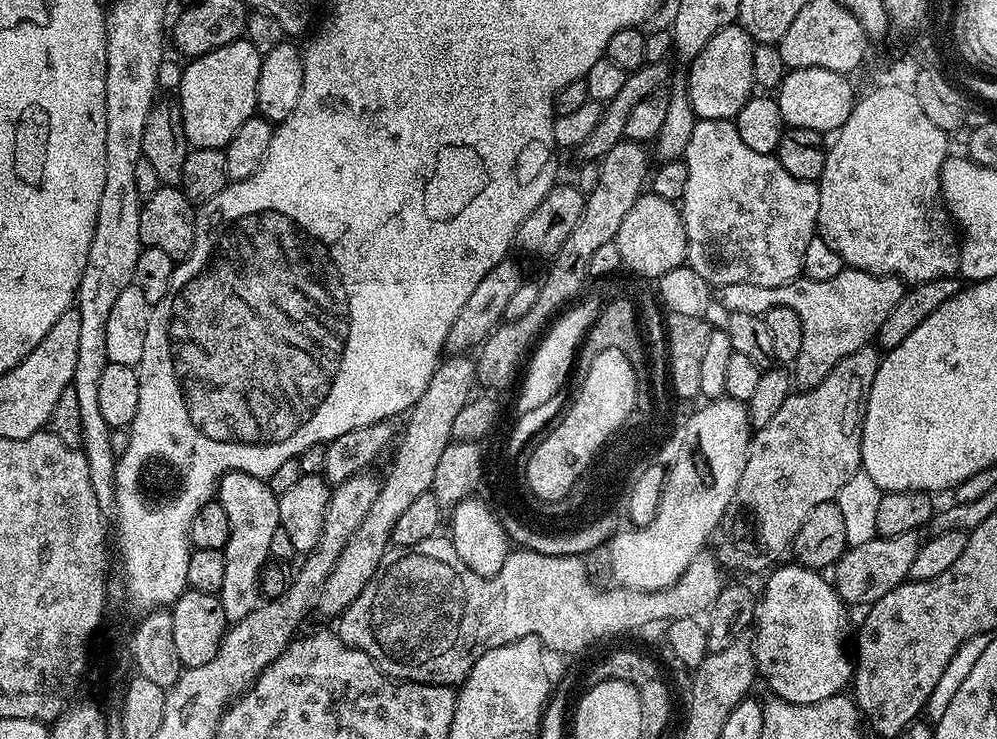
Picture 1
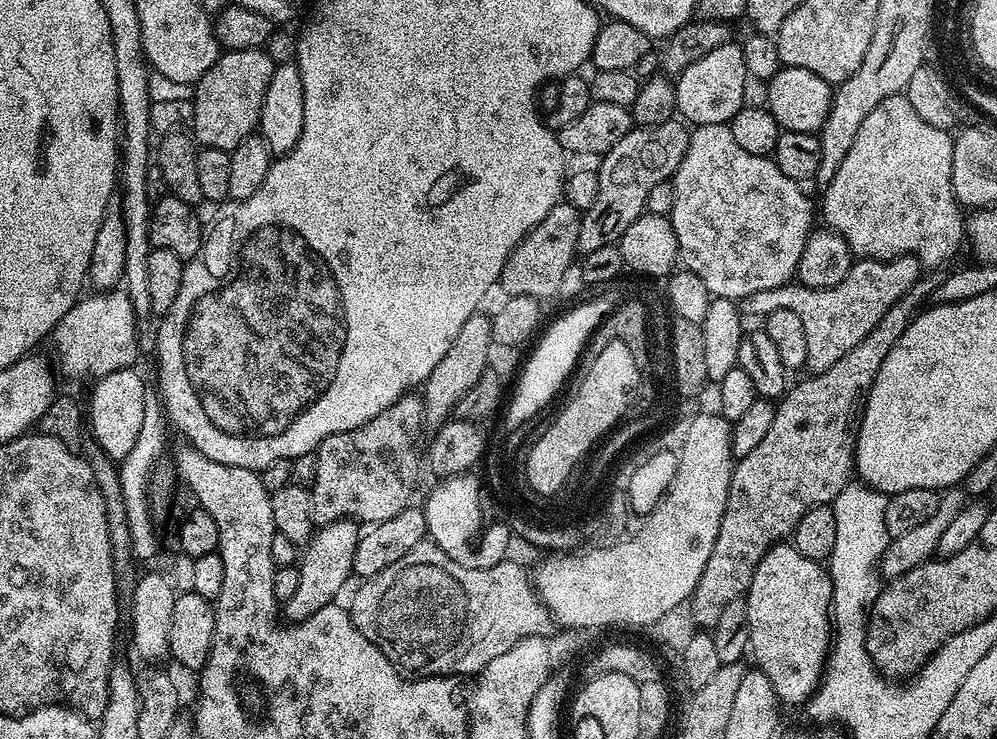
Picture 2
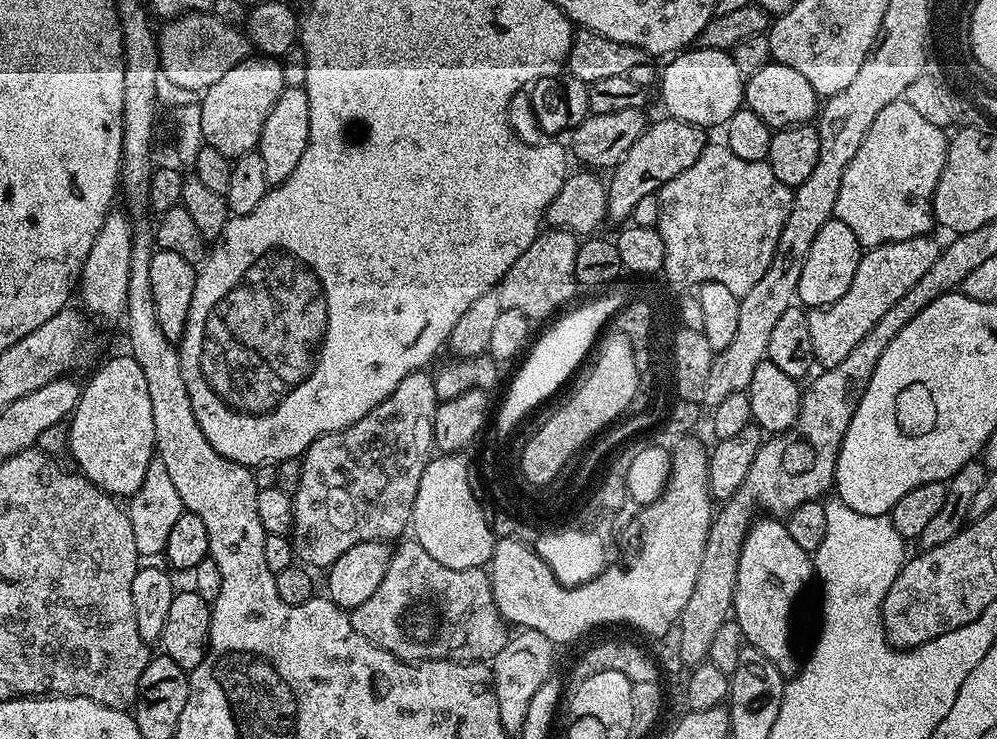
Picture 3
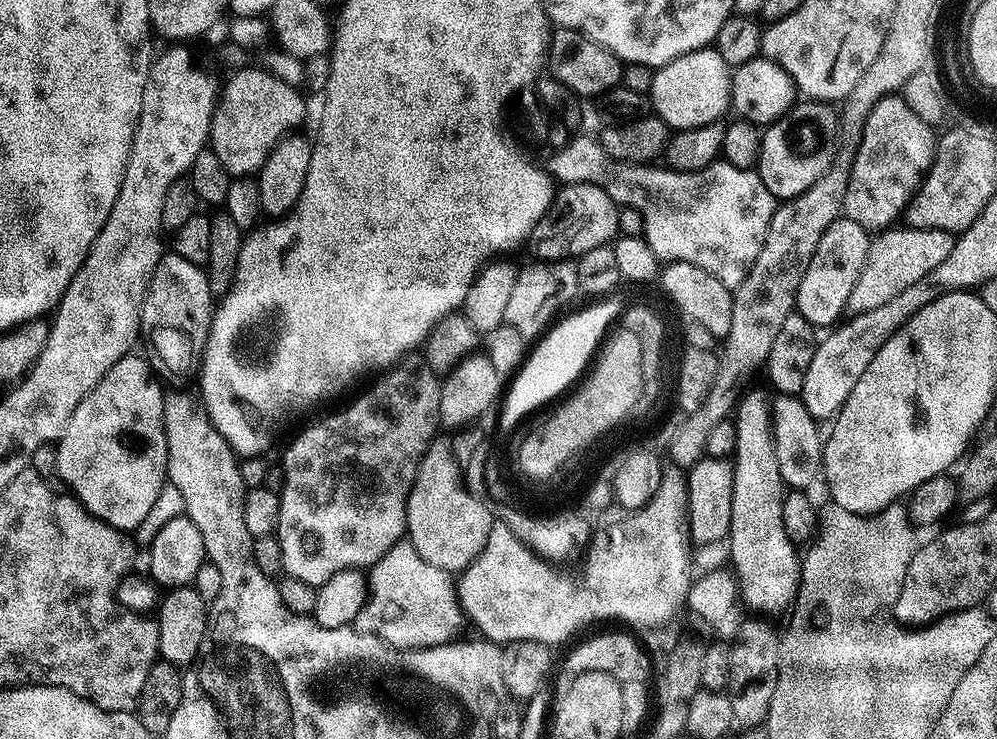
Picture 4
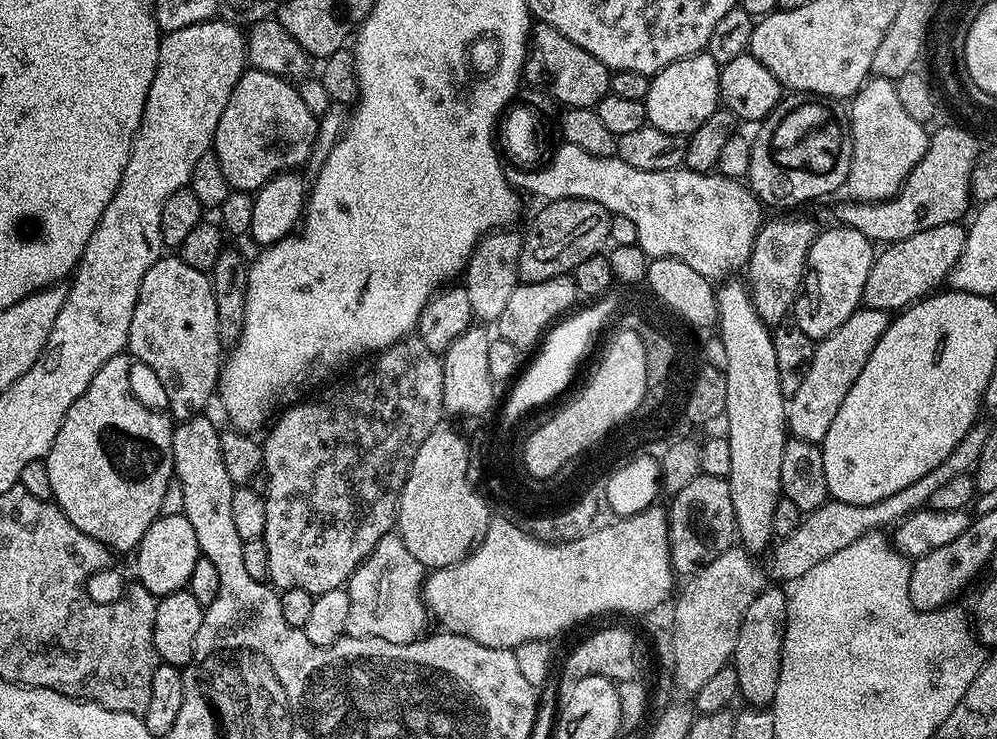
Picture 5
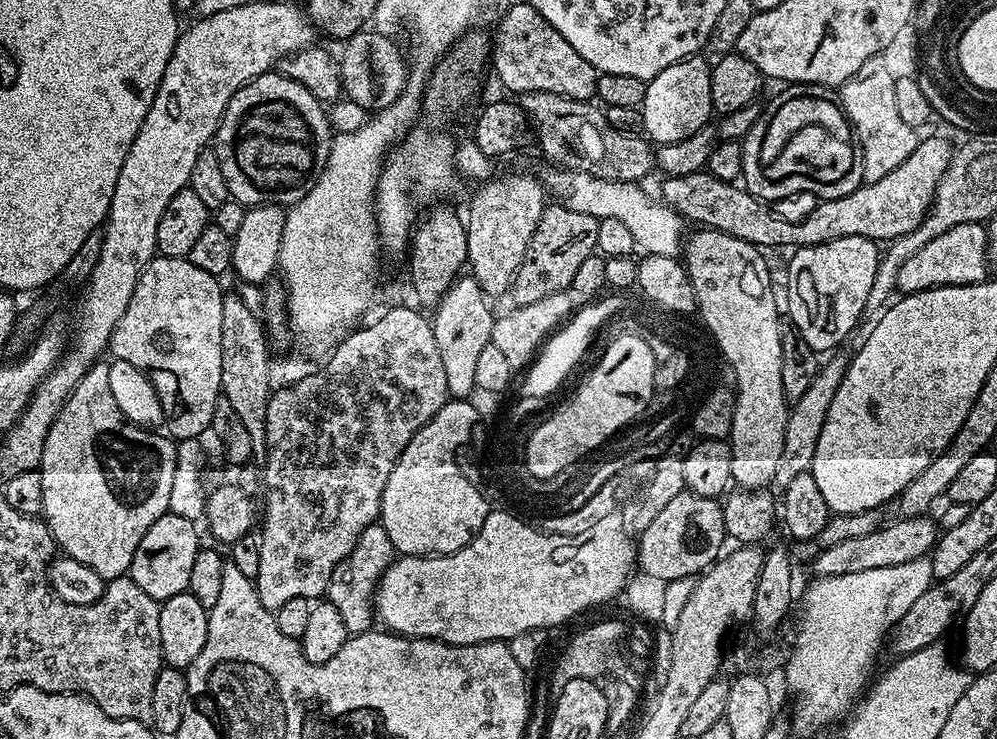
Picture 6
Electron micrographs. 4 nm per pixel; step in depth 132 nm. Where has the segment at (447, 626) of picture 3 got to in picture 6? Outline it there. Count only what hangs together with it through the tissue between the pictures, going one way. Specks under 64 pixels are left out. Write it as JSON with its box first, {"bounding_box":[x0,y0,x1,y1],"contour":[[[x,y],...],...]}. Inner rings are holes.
{"bounding_box":[326,522,394,634],"contour":[[[377,522],[362,532],[354,550],[350,550],[348,557],[333,570],[326,600],[336,607],[338,614],[342,614],[342,622],[346,622],[349,633],[359,634],[373,627],[376,590],[380,586],[380,579],[384,576],[385,570],[392,565],[393,559],[394,549],[390,542],[390,534],[386,534],[384,527]]]}

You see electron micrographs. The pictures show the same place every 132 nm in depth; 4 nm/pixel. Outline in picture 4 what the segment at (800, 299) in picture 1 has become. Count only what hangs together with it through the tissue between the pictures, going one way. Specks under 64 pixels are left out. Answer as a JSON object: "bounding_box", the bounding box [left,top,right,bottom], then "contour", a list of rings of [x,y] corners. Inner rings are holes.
{"bounding_box":[847,226,953,314],"contour":[[[893,226],[881,231],[869,243],[866,266],[862,266],[862,274],[858,274],[854,290],[850,290],[847,311],[855,314],[874,310],[877,306],[883,306],[889,298],[902,294],[902,290],[918,282],[918,278],[931,276],[933,270],[948,257],[953,243],[953,233],[933,228]]]}

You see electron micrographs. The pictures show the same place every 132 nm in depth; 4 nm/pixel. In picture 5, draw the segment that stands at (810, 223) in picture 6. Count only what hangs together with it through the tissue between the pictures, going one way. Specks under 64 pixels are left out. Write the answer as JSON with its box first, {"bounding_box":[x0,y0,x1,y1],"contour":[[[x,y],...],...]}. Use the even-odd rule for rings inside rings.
{"bounding_box":[836,126,976,246],"contour":[[[955,126],[933,131],[928,138],[928,149],[914,170],[906,178],[903,186],[889,200],[879,200],[876,204],[843,202],[836,208],[837,225],[853,228],[873,242],[887,246],[896,240],[910,238],[922,230],[934,226],[955,224],[969,215],[968,203],[973,203],[972,195],[972,155],[976,143],[959,132]]]}

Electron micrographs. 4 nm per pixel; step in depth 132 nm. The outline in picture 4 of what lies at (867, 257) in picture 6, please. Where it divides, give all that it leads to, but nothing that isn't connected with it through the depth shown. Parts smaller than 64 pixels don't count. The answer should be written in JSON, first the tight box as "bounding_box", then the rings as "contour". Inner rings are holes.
{"bounding_box":[795,214,869,326],"contour":[[[841,214],[834,222],[830,222],[830,226],[826,226],[826,234],[822,234],[822,239],[818,241],[818,250],[814,250],[814,258],[810,258],[810,266],[806,266],[806,274],[802,274],[795,311],[802,313],[814,326],[835,325],[845,315],[850,290],[854,290],[854,282],[858,282],[858,274],[862,274],[862,266],[866,266],[869,243],[868,229],[858,226],[858,222],[854,222],[850,217]]]}

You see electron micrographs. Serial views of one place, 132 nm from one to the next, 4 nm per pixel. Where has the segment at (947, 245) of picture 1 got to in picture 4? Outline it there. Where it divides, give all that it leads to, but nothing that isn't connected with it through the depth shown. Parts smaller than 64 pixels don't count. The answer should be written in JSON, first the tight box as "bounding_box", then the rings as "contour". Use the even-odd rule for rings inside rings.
{"bounding_box":[843,95,938,234],"contour":[[[903,95],[882,98],[864,123],[864,133],[852,163],[850,186],[846,186],[843,215],[872,234],[893,227],[899,221],[896,219],[905,215],[924,173],[936,157],[938,136],[932,132],[935,132],[933,125],[922,122],[922,118],[906,106]]]}

